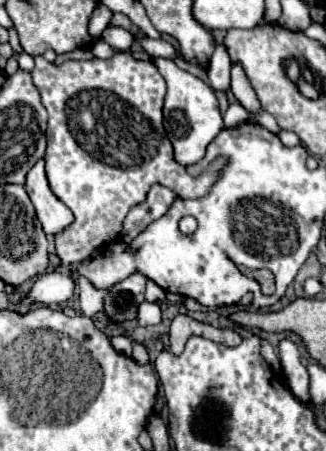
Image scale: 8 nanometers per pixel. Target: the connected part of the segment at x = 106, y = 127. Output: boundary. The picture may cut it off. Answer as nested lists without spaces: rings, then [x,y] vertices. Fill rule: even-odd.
[[[116,52],[110,60],[100,60],[100,58],[78,60],[78,62],[76,62],[76,60],[68,60],[68,62],[64,62],[62,66],[50,64],[50,62],[46,62],[42,56],[34,56],[34,62],[36,62],[36,66],[34,66],[34,70],[32,70],[32,80],[34,80],[34,84],[36,84],[36,88],[38,88],[40,96],[42,96],[42,106],[44,106],[44,108],[48,110],[48,114],[50,114],[48,132],[46,132],[46,136],[48,136],[48,150],[46,150],[46,156],[44,156],[44,160],[46,160],[46,176],[48,176],[48,182],[50,182],[52,192],[74,212],[74,218],[76,218],[76,220],[68,226],[66,232],[62,232],[62,234],[56,236],[56,252],[58,252],[58,258],[62,260],[62,264],[74,266],[76,262],[82,262],[82,260],[90,258],[98,246],[108,246],[108,244],[112,244],[114,240],[118,240],[118,238],[120,238],[120,232],[122,232],[122,222],[124,222],[128,210],[130,210],[134,204],[144,202],[148,190],[150,190],[154,184],[168,186],[176,196],[182,196],[182,198],[198,198],[198,196],[210,194],[210,186],[218,180],[218,174],[222,172],[222,166],[224,166],[224,160],[226,160],[226,158],[216,158],[216,160],[210,164],[210,170],[204,170],[202,176],[198,176],[198,178],[186,174],[184,166],[174,160],[174,152],[172,152],[174,148],[172,148],[172,144],[170,144],[170,140],[168,140],[168,136],[166,136],[166,132],[164,132],[164,126],[162,126],[162,102],[164,102],[164,94],[166,94],[166,82],[164,82],[164,78],[160,76],[158,68],[156,68],[152,62],[134,60],[130,52]]]

